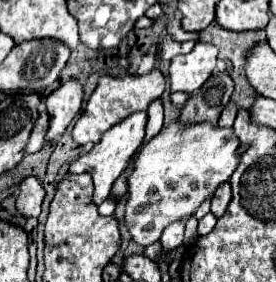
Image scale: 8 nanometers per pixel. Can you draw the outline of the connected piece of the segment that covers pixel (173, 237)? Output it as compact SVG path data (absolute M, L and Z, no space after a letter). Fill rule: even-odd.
M172 221L164 231L162 231L162 249L172 251L184 243L184 221Z

